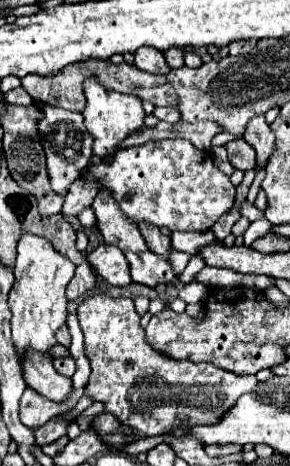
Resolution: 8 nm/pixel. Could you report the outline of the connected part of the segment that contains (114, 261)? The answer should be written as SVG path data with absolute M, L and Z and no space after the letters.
M99 245L95 247L95 251L87 257L91 267L111 285L119 285L125 287L129 283L133 283L131 275L129 275L129 263L125 259L125 255L119 251L119 247L115 245Z

